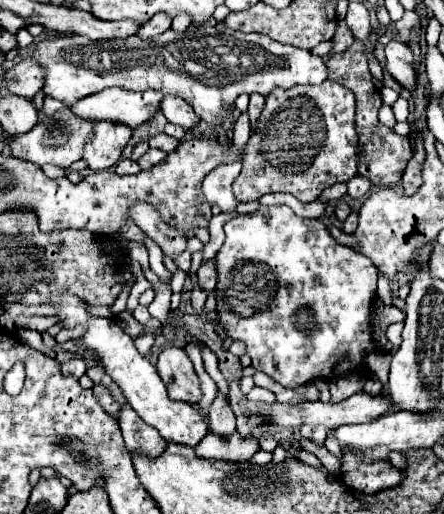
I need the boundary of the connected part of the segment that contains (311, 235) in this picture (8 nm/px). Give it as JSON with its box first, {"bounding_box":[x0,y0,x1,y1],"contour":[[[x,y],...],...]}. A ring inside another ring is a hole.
{"bounding_box":[216,205,382,389],"contour":[[[260,205],[260,209],[252,215],[236,213],[230,221],[224,223],[224,233],[226,241],[216,255],[218,321],[226,329],[228,337],[246,345],[246,355],[250,355],[254,369],[264,371],[286,389],[294,389],[314,379],[328,381],[366,369],[366,357],[370,353],[382,357],[370,327],[378,269],[374,269],[370,259],[364,255],[358,255],[350,247],[338,245],[322,221],[298,217],[286,205]],[[252,263],[264,263],[270,271],[274,271],[274,289],[266,291],[268,281],[252,281],[252,275],[242,271],[240,285],[246,285],[250,291],[236,291],[236,267],[240,265],[246,269]],[[306,319],[312,321],[312,327],[306,325]]]}

